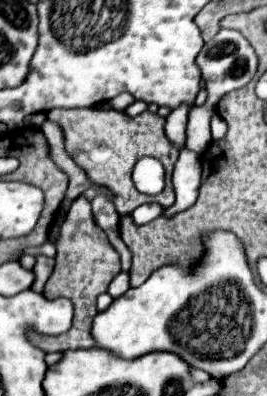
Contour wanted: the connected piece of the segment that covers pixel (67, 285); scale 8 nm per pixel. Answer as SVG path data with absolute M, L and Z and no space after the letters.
M78 196L62 224L62 234L56 242L56 266L44 287L44 296L48 300L54 298L70 298L74 304L74 324L66 334L60 336L40 336L40 334L30 334L30 340L42 348L44 352L64 352L64 350L76 350L76 348L92 348L94 338L92 338L92 320L98 314L96 312L96 298L98 294L104 294L108 290L108 284L112 278L120 272L120 258L116 250L110 246L106 240L104 232L94 224L92 218L92 208L90 202L84 196Z

